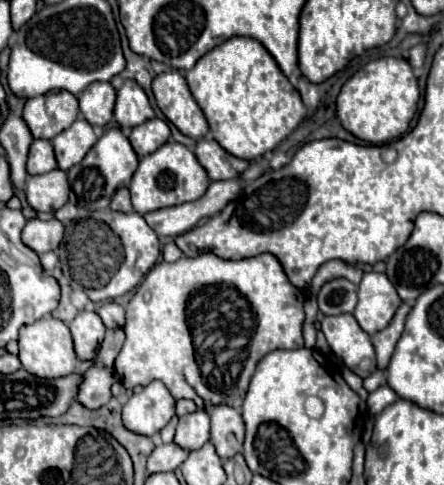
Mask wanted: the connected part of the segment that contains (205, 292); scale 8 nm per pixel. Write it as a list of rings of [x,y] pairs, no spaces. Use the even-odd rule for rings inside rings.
[[[207,251],[197,257],[181,257],[175,263],[161,261],[145,275],[141,285],[137,287],[137,293],[133,295],[133,299],[125,309],[127,339],[121,347],[121,353],[117,355],[115,373],[119,375],[119,381],[125,385],[125,389],[133,389],[135,385],[147,385],[151,381],[163,381],[175,399],[183,399],[183,397],[191,399],[191,389],[193,389],[205,401],[205,405],[213,403],[213,405],[229,405],[239,409],[261,357],[265,357],[269,351],[275,351],[275,349],[303,347],[303,325],[305,325],[303,303],[305,303],[305,293],[295,285],[291,285],[281,263],[271,253],[263,253],[243,261],[225,261],[225,259],[219,259],[215,253]],[[187,315],[219,315],[217,319],[223,319],[225,331],[229,331],[229,341],[237,341],[235,343],[239,347],[237,355],[227,363],[227,381],[213,379],[209,385],[203,379],[201,369],[195,361],[195,347],[189,333]]]

